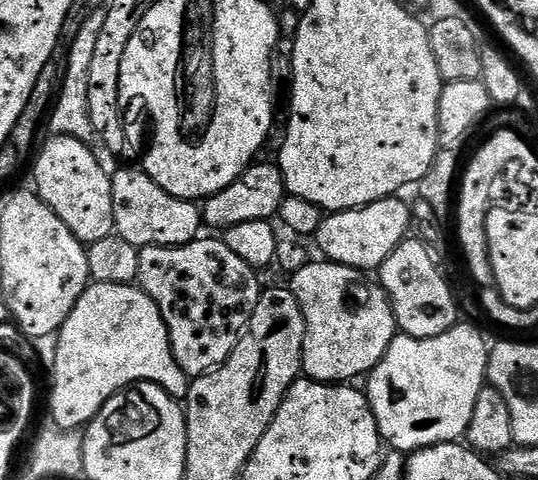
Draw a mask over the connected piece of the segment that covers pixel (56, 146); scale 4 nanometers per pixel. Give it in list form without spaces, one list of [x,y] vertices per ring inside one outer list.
[[[50,135],[33,164],[33,184],[41,201],[75,234],[80,244],[91,245],[114,235],[115,206],[111,202],[112,175],[97,161],[86,141]]]

